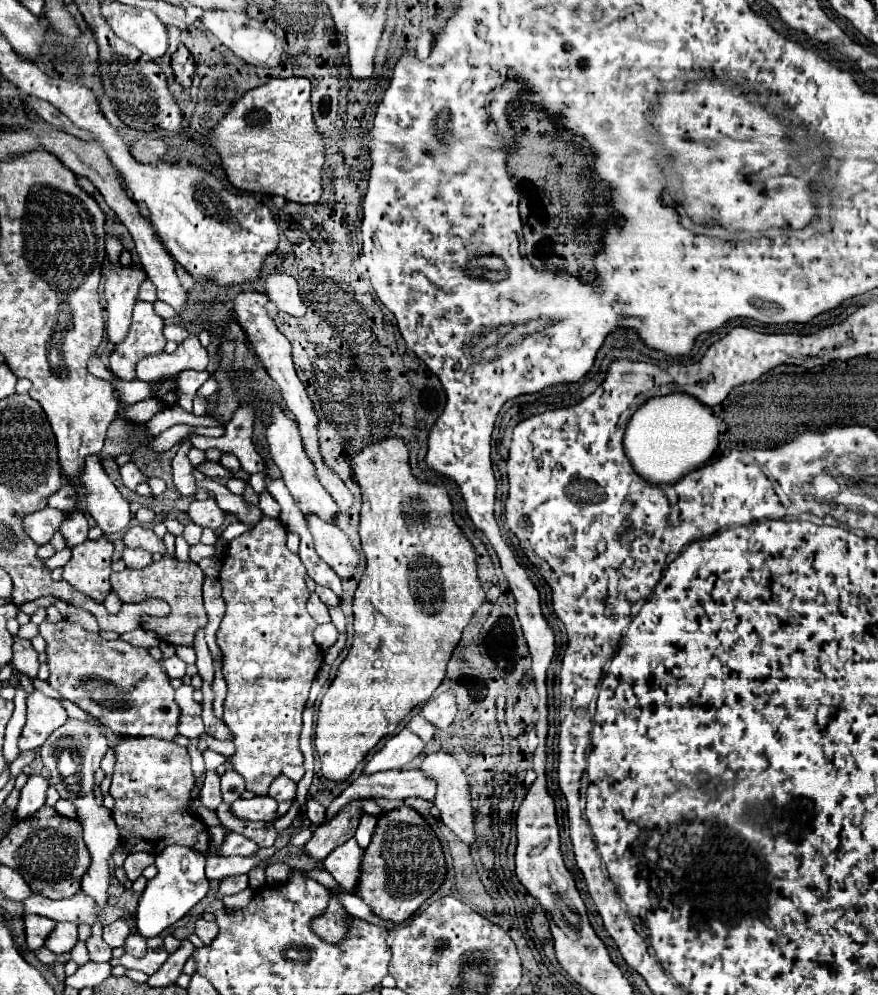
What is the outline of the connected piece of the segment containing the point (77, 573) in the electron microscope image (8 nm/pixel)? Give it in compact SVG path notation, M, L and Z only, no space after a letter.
M105 536L85 540L73 548L73 556L63 568L63 580L93 600L103 602L111 592L111 556L113 544Z

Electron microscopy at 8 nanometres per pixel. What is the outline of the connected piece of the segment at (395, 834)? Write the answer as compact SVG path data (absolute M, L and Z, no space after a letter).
M401 806L379 816L373 840L363 856L361 878L355 890L383 920L405 922L445 882L447 866L439 838L427 820L413 808Z

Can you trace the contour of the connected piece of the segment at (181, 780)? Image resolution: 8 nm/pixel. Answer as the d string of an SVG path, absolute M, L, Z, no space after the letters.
M125 738L115 746L117 762L111 782L115 806L111 816L119 828L119 848L125 854L149 852L157 856L171 844L193 848L205 854L209 850L209 834L205 822L189 812L195 774L185 746L155 738Z

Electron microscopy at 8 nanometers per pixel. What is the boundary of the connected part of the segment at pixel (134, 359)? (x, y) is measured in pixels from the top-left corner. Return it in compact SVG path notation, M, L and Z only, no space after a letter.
M137 302L127 338L119 342L109 356L111 372L123 380L133 380L135 364L145 356L163 352L165 342L163 318L155 314L153 304Z

